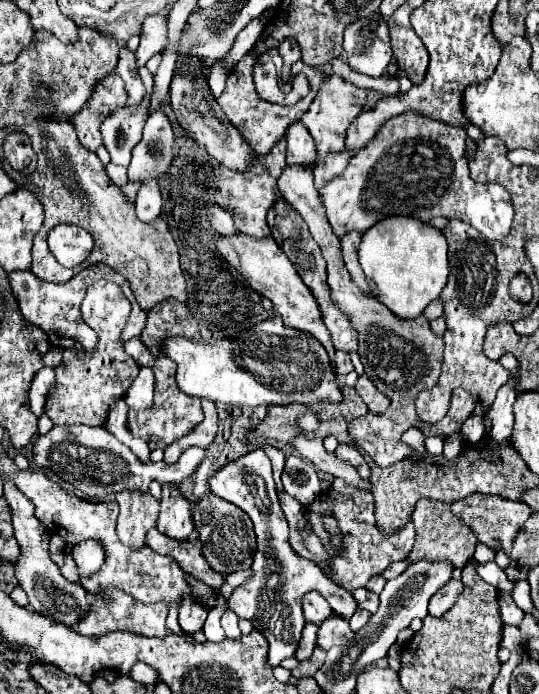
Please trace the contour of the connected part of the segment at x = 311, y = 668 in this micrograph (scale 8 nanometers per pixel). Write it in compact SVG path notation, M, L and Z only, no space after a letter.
M316 648L310 660L300 662L300 664L292 670L292 676L294 676L294 678L308 678L308 676L314 676L316 670L324 664L324 658L326 658L326 652L324 652L322 648Z

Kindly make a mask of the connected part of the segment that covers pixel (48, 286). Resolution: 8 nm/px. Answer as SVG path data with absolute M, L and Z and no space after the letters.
M88 266L84 268L82 272L78 272L76 276L72 276L68 282L64 284L54 284L54 282L46 282L42 278L38 278L34 272L10 272L8 274L10 278L10 286L12 286L12 294L14 298L18 300L18 306L20 306L20 312L22 316L32 322L32 324L38 324L44 332L50 334L50 343L53 347L59 347L62 349L72 348L76 344L82 344L84 348L94 348L96 342L98 342L98 336L94 334L94 330L82 320L82 314L80 314L80 306L82 306L82 300L84 300L84 294L88 290L88 286L100 278L108 278L110 282L118 284L120 290L122 290L124 296L132 304L132 314L130 314L129 323L121 334L121 342L125 343L132 338L138 338L140 332L144 330L144 324L146 324L146 312L140 310L138 302L134 300L134 294L128 286L128 282L124 282L124 276L116 274L112 268L100 268L100 266Z

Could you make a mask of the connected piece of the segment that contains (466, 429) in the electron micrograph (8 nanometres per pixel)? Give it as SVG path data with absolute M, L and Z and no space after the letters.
M470 416L464 424L462 424L462 436L466 438L466 440L472 440L472 442L476 442L478 438L482 438L484 436L484 418L482 416Z

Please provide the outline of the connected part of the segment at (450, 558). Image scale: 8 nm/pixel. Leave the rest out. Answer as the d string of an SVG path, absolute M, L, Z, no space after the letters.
M420 500L412 514L412 522L416 526L414 548L408 556L408 562L414 564L416 560L432 560L432 562L450 562L454 568L464 568L466 562L472 558L476 548L476 536L468 526L464 526L450 510L450 504L437 500Z

